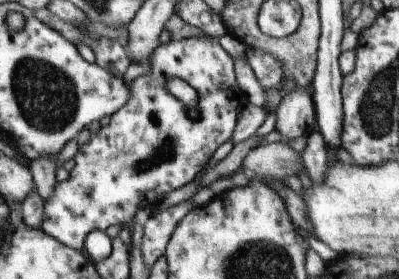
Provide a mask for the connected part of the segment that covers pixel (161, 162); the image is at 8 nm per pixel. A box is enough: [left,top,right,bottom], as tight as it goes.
[40,34,247,250]

